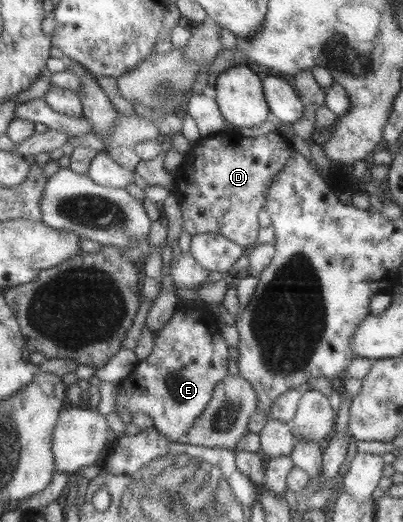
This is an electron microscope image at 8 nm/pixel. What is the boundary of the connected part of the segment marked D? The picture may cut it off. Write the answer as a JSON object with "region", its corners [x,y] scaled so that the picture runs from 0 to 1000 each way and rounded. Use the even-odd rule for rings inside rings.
{"region":[[[685,249],[635,262],[593,261],[586,278],[571,270],[566,257],[491,264],[462,293],[462,307],[439,318],[429,339],[432,374],[444,391],[452,439],[471,450],[531,446],[553,452],[613,481],[633,471],[643,437],[635,410],[655,395],[658,366],[665,364],[675,343],[727,297],[725,282],[725,274]]]}

